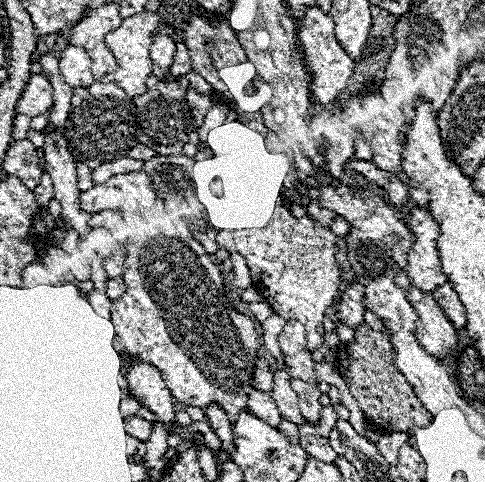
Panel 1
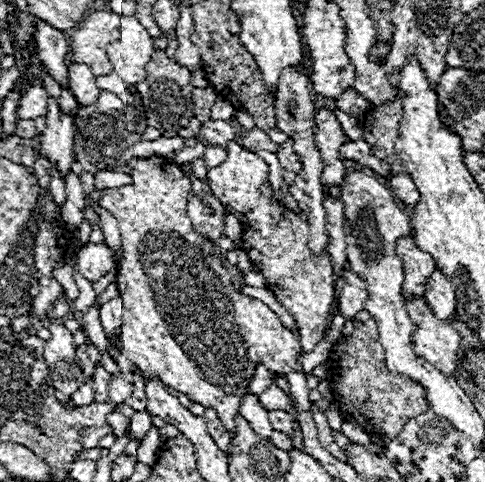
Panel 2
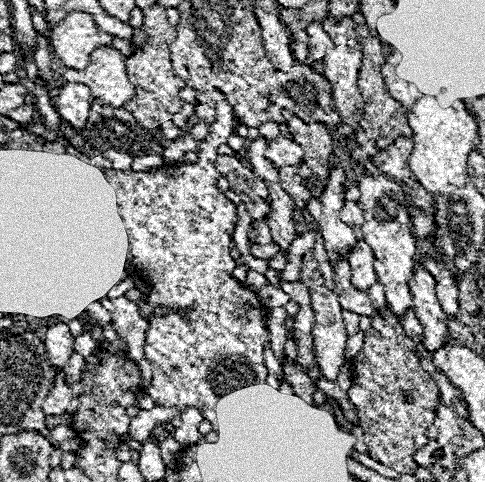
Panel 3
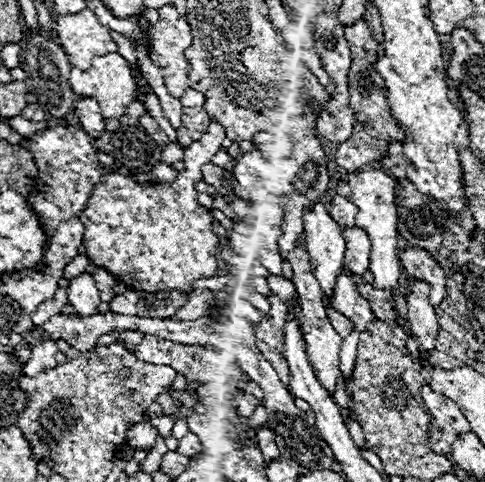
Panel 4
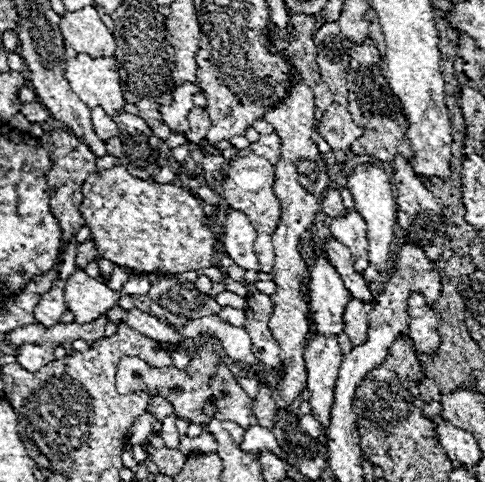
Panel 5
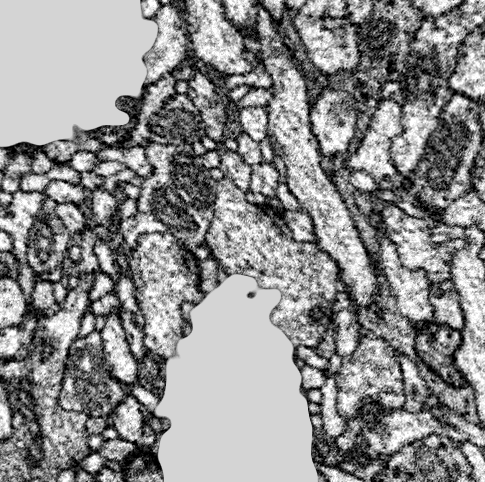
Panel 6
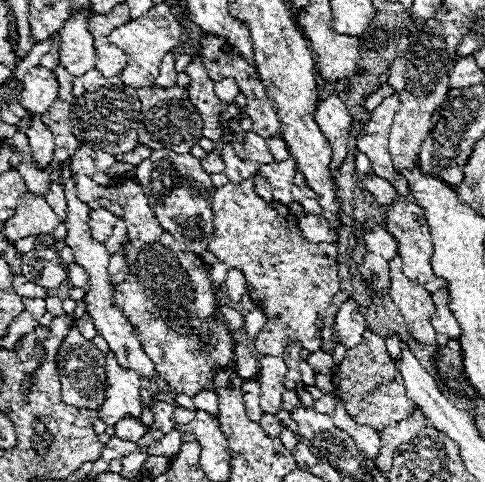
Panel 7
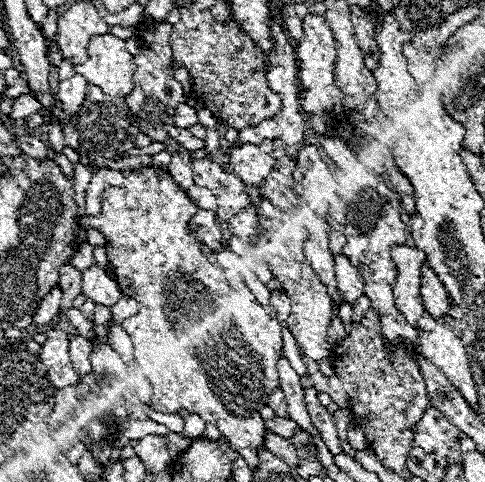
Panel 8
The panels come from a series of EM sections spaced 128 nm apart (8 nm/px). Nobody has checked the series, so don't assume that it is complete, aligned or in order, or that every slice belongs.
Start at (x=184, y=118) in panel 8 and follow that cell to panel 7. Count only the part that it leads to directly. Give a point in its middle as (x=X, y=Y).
(x=202, y=90)

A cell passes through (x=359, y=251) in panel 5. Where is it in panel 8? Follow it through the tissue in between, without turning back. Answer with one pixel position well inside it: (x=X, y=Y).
(x=351, y=283)

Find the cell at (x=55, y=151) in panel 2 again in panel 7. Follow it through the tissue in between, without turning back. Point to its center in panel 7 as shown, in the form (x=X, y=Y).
(x=112, y=324)

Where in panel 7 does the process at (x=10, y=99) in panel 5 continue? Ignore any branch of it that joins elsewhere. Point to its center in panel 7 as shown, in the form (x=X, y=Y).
(x=39, y=92)

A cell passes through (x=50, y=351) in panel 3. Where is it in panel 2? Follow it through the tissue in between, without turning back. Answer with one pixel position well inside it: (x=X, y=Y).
(x=66, y=369)

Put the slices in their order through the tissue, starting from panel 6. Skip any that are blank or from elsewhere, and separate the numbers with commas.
6, 7, 1, 2, 8, 3, 4, 5

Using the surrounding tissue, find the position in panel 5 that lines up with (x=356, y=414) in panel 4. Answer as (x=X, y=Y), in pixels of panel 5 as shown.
(x=355, y=420)

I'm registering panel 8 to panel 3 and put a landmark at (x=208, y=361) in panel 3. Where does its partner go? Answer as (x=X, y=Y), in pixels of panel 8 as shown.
(x=211, y=367)

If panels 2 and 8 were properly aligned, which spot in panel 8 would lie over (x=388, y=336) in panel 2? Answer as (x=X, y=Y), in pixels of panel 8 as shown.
(x=387, y=337)

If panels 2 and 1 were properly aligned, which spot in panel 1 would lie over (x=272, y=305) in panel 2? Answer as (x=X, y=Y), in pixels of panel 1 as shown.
(x=273, y=309)

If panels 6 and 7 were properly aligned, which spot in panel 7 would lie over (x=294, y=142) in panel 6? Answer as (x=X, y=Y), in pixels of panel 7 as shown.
(x=304, y=140)

